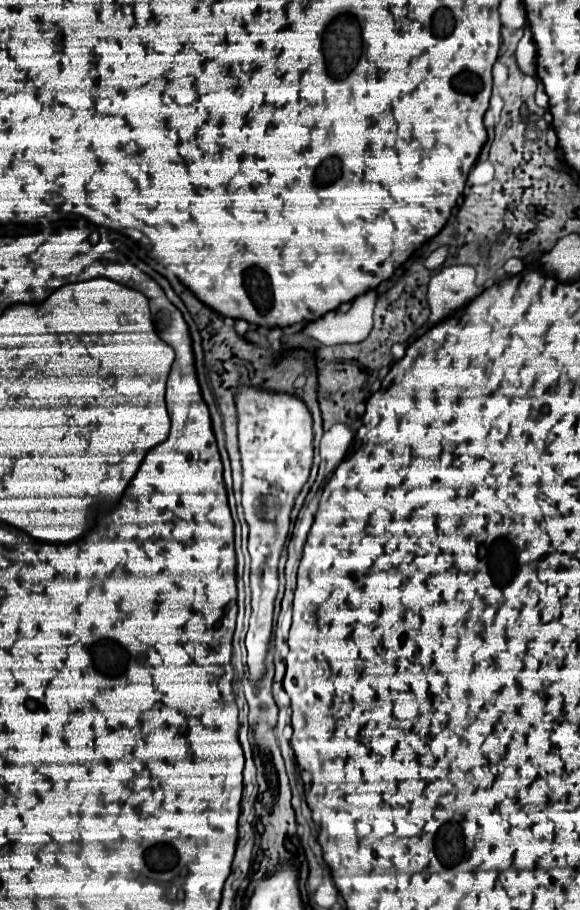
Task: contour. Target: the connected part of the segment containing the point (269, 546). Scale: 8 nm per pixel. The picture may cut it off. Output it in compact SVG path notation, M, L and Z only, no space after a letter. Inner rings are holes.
M237 388L239 396L235 396L235 406L239 412L239 452L243 462L243 510L245 520L249 524L249 554L251 554L251 606L253 614L249 620L249 632L245 638L247 646L247 664L249 664L249 684L253 688L265 676L265 658L269 652L271 632L273 632L273 604L279 590L279 574L277 564L281 558L281 550L289 536L291 524L291 510L295 498L299 496L303 484L309 478L311 462L313 462L313 420L311 412L303 400L293 400L295 396L279 396L277 392L267 392L265 388Z

